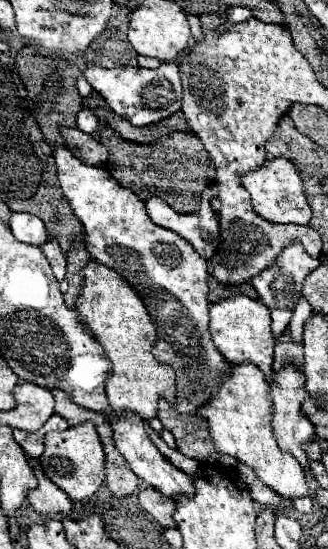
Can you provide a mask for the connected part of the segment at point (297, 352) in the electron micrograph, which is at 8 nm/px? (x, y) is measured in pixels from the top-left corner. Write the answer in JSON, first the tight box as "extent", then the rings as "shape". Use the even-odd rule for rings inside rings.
{"extent":[273,333,303,373],"shape":[[[283,333],[277,343],[275,343],[275,363],[273,363],[273,373],[281,371],[287,363],[295,365],[297,369],[303,367],[303,347],[301,343],[291,341],[289,333]]]}

